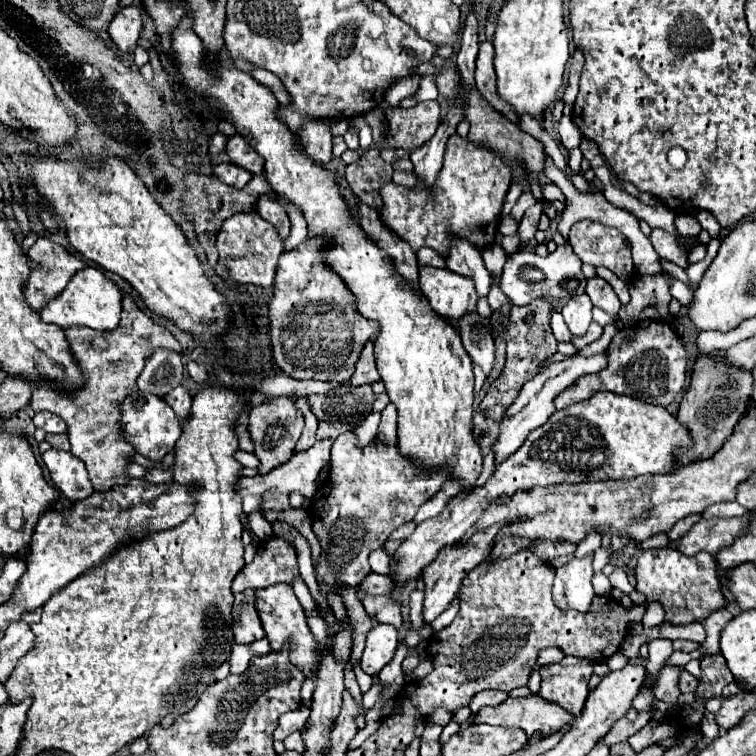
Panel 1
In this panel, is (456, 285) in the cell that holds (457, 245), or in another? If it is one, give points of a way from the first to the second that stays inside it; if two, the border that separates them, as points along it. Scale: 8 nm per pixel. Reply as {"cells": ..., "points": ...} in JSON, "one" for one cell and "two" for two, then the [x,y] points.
{"cells":"two","points":[[447,267],[452,272],[460,274],[460,276],[467,276],[468,278],[471,278],[474,281],[474,286],[479,298]]}

